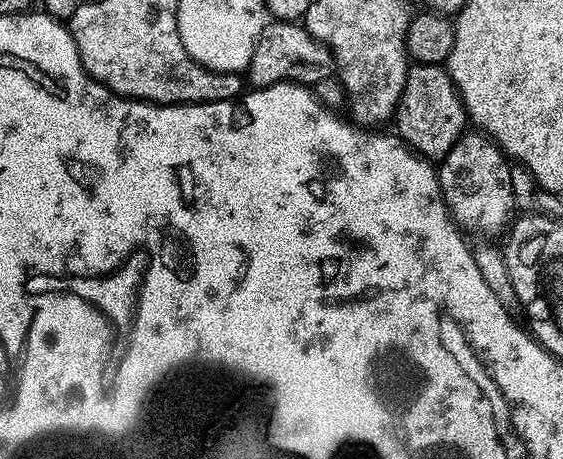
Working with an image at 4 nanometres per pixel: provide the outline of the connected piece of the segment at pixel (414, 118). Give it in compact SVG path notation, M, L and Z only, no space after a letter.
M424 62L408 65L405 88L393 119L398 137L424 159L442 160L464 134L468 122L459 92L442 65L430 66Z

